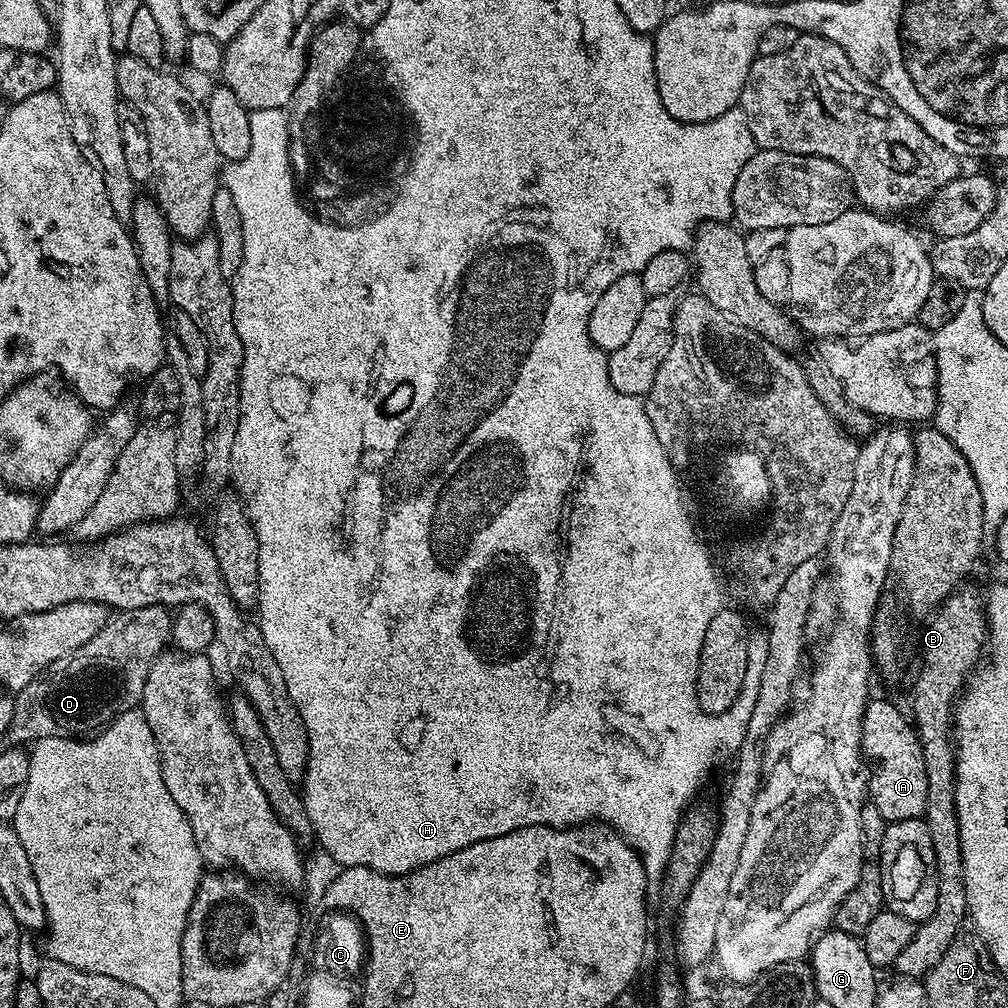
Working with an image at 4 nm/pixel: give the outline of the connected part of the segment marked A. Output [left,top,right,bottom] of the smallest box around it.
[862,698,927,822]

